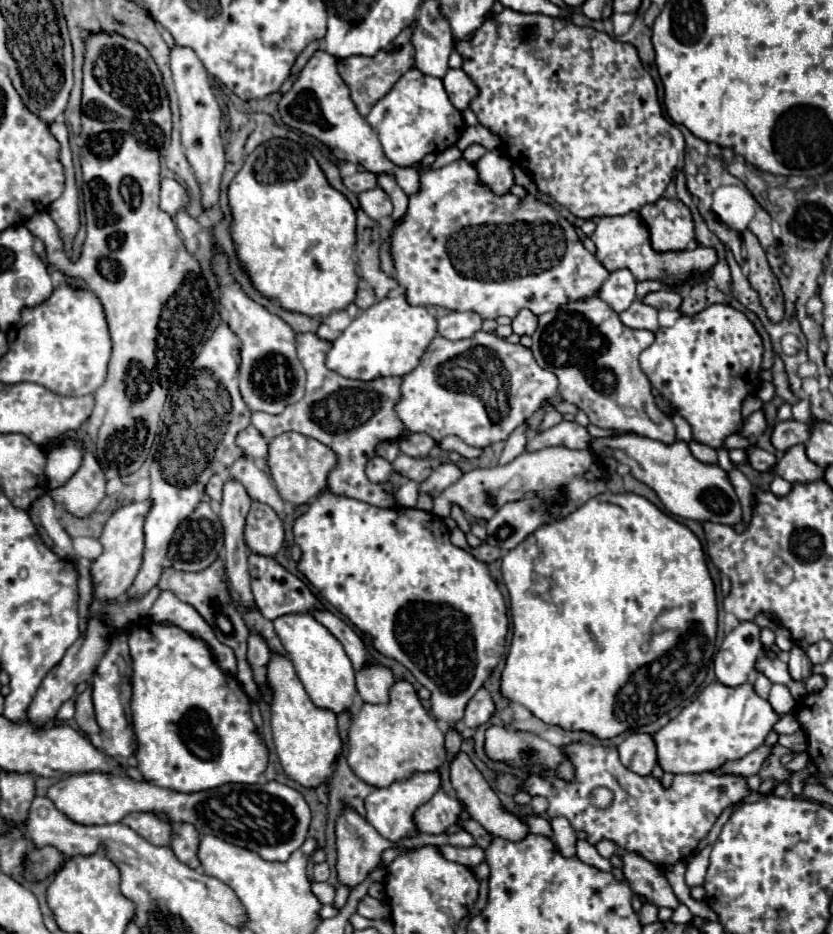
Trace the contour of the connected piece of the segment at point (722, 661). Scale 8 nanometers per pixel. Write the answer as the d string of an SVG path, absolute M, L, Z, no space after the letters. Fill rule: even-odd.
M740 621L722 641L714 665L720 683L736 687L748 681L756 659L762 653L760 627L754 621Z

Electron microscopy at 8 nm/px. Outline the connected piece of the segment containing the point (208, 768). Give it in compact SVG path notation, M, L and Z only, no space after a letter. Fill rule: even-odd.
M146 623L128 631L132 657L132 729L138 741L138 771L156 787L194 793L214 789L224 783L256 783L266 771L268 749L250 717L248 697L238 679L220 671L212 659L212 649L204 639L196 639L180 627Z

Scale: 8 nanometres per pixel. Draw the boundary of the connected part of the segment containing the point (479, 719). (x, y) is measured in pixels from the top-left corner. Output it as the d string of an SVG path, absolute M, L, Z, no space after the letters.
M482 687L474 697L472 701L468 703L466 707L466 715L464 715L464 723L468 727L478 727L478 725L484 725L490 721L490 717L496 713L496 705L490 697L490 693Z

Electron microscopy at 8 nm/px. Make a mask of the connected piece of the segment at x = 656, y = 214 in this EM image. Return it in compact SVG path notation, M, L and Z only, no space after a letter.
M658 199L656 203L648 203L640 209L640 215L650 229L650 241L656 251L682 251L694 239L694 219L690 209L676 201L680 207L680 215L668 219L664 207L670 199Z

